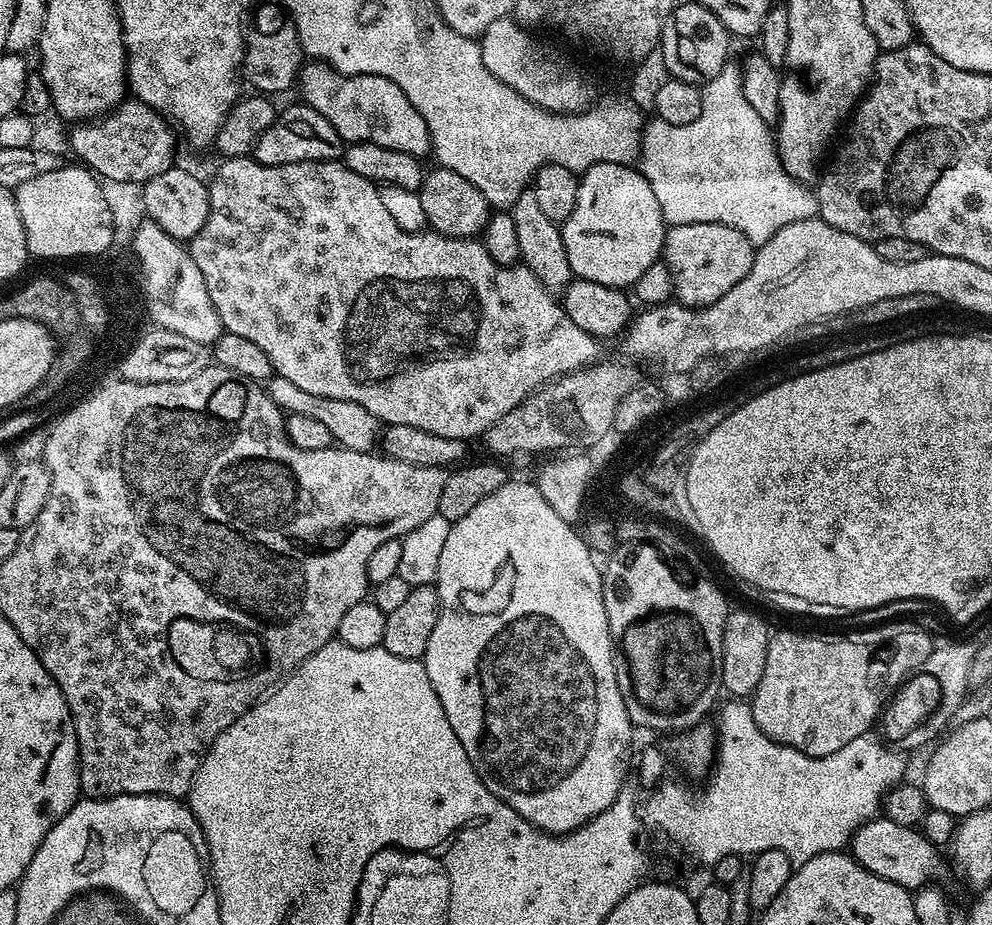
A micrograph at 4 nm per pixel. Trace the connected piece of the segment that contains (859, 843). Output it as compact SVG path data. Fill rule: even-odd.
M886 818L868 820L855 832L850 841L850 854L870 874L878 874L898 886L915 890L923 888L940 868L937 845L930 843L923 831L898 826Z

